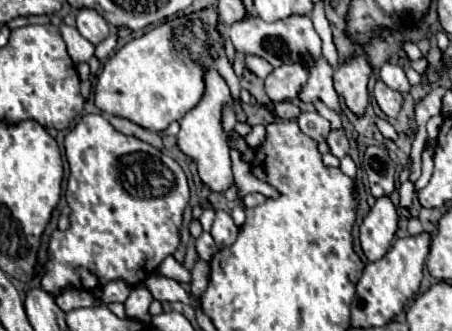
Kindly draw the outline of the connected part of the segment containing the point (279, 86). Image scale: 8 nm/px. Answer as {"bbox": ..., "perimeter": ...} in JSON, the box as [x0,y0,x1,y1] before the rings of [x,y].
{"bbox":[265,62,309,102],"perimeter":[[[293,62],[291,66],[275,68],[265,78],[265,94],[273,102],[293,100],[297,98],[301,86],[307,82],[307,74],[309,74],[309,66],[301,62]]]}

